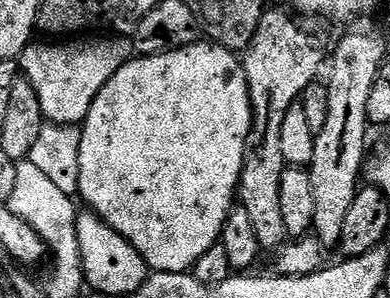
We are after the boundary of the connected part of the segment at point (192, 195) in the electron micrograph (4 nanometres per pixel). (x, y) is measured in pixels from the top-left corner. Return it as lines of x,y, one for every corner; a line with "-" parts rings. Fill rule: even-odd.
200,41
182,47
176,51
166,51
160,55
144,55
142,57
132,58
131,62
127,63
117,72
116,75
105,85
105,89
101,89
101,93
97,93
97,97
93,101
93,105
89,109
87,118
81,124
82,137
80,143
80,181
78,198
84,199
87,202
86,206
95,214
104,219
107,224
113,229
117,229
117,233
121,233
121,237
125,237
125,241
129,241
133,245
133,249
137,249
137,253
141,253
141,257
147,262
148,268
152,272
158,273
160,271
168,271
169,273
177,273
178,275
190,272
194,268
197,261
201,261
201,256
208,249
213,249
215,243
220,242
223,238
223,226
229,217
232,207
237,203
237,192
239,189
239,178
241,177
241,169
245,161
245,149
247,148
247,138
251,132
251,98
249,97
249,85
247,84
247,74
243,68
243,60
236,52
230,51
228,47
222,47
219,43
212,43
210,41

